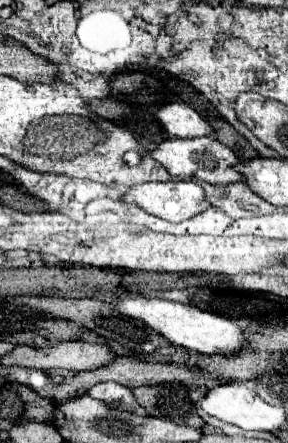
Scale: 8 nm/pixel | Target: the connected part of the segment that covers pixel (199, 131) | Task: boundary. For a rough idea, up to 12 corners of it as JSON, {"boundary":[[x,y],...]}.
{"boundary":[[164,104],[156,118],[176,138],[212,134],[188,104]]}

